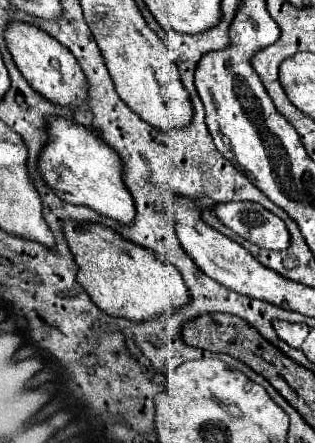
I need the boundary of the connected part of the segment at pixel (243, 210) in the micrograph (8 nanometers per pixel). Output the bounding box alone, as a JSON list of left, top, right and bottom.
[214,201,290,251]

